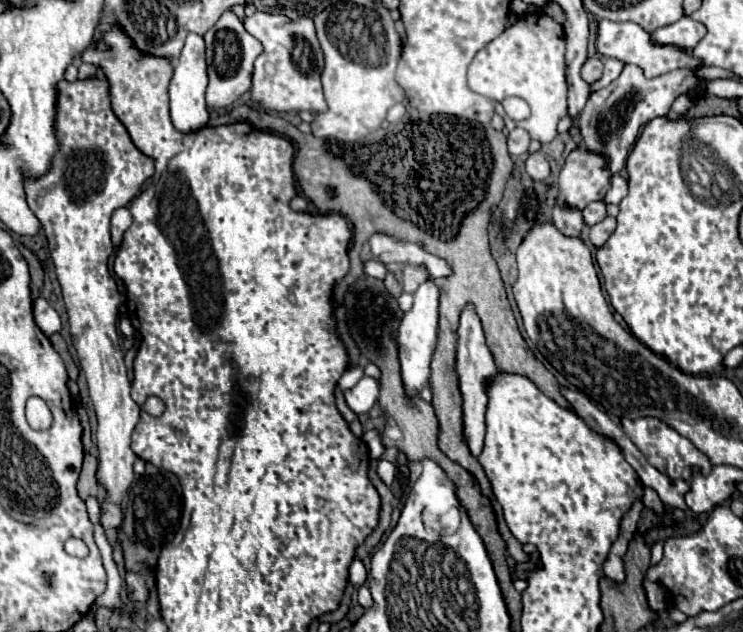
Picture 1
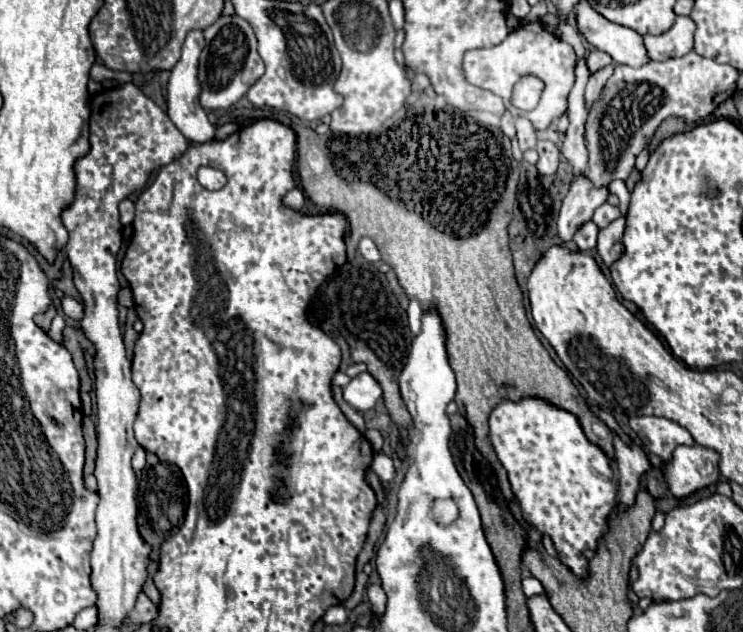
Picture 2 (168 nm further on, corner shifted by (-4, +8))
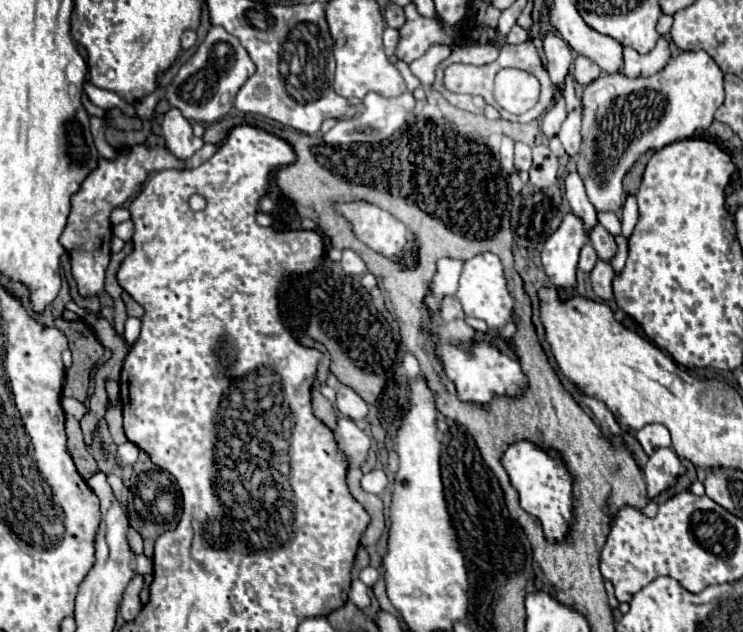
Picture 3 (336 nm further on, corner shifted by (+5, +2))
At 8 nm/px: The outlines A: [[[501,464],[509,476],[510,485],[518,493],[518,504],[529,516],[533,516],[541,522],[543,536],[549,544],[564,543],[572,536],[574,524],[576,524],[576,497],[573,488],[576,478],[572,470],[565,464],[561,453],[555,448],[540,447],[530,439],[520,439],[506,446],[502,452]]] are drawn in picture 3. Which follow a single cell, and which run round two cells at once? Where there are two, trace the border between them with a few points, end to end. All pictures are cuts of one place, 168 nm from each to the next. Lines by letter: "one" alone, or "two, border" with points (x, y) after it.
A: one

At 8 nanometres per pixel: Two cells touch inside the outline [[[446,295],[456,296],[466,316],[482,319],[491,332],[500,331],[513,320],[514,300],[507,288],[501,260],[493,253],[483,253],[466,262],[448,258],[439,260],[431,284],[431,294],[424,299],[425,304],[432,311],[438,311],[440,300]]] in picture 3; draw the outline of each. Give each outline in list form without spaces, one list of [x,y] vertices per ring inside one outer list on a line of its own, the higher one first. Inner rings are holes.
[[[483,253],[464,262],[456,297],[461,302],[466,316],[477,317],[477,320],[482,319],[487,323],[491,332],[500,331],[513,320],[514,300],[507,288],[503,266],[498,255]]]
[[[448,258],[437,262],[437,272],[433,276],[431,294],[424,299],[425,304],[432,311],[438,311],[442,297],[446,295],[456,296],[463,265],[462,261]]]

